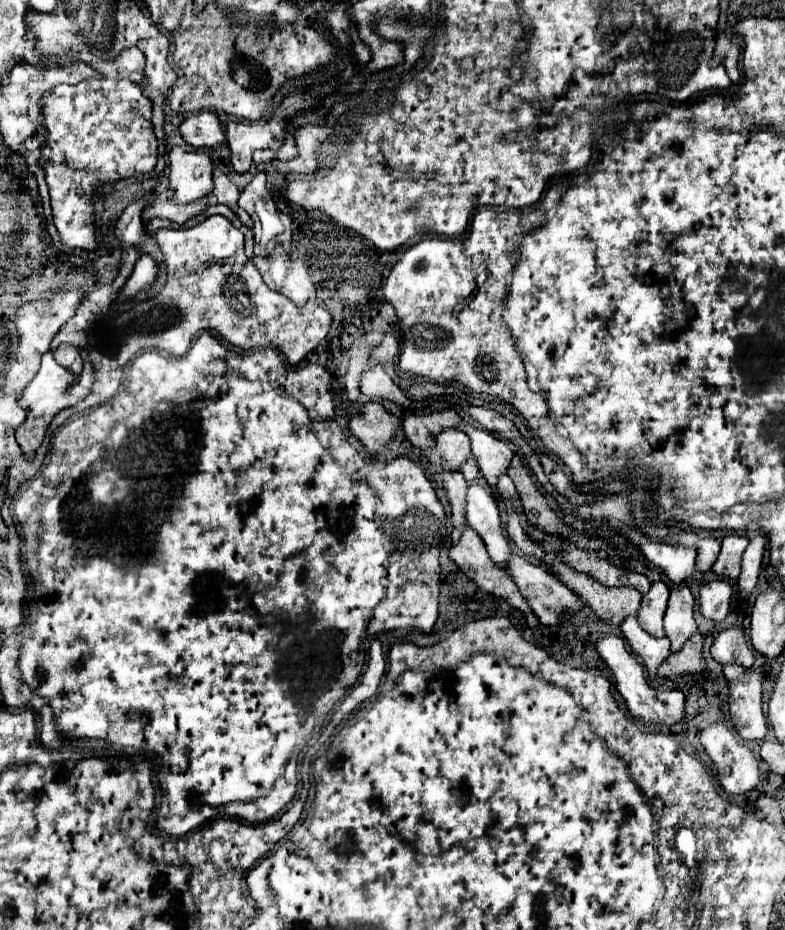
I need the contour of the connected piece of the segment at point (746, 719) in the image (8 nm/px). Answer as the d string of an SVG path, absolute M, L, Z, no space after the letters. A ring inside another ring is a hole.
M738 664L724 666L730 684L730 718L742 740L766 738L768 726L762 712L762 676Z

